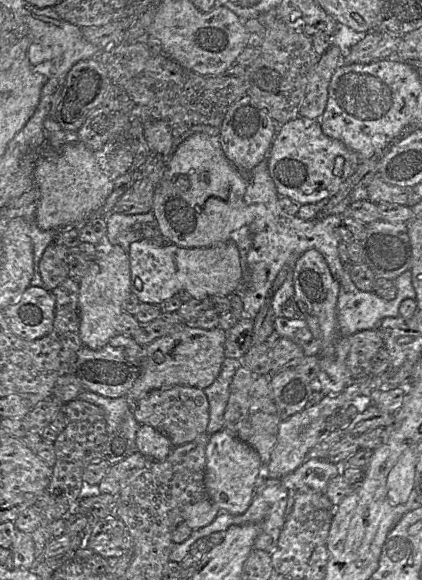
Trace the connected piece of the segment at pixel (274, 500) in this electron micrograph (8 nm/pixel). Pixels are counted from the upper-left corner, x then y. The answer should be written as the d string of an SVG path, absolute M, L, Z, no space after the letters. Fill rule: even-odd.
M261 477L251 505L245 513L233 515L228 512L220 511L210 524L197 530L192 530L190 536L184 542L175 544L171 550L169 560L180 563L189 554L191 545L199 538L207 538L214 532L226 531L231 525L242 525L247 523L255 523L260 526L260 532L254 541L254 548L264 550L272 554L277 547L281 531L286 522L288 494L289 490L283 483L283 479Z

